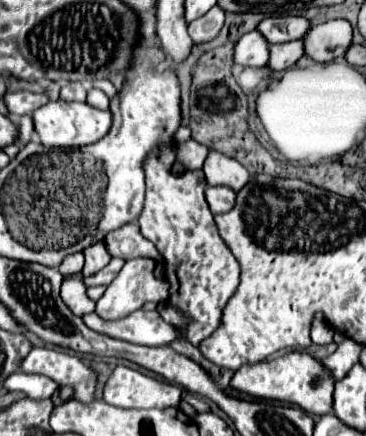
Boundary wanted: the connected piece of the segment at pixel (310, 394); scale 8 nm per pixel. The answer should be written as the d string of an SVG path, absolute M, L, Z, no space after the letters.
M292 351L282 357L238 369L234 373L230 385L252 397L280 399L286 403L296 403L306 413L321 416L329 413L333 404L334 379L330 371L325 369L319 360L308 355L306 351Z

